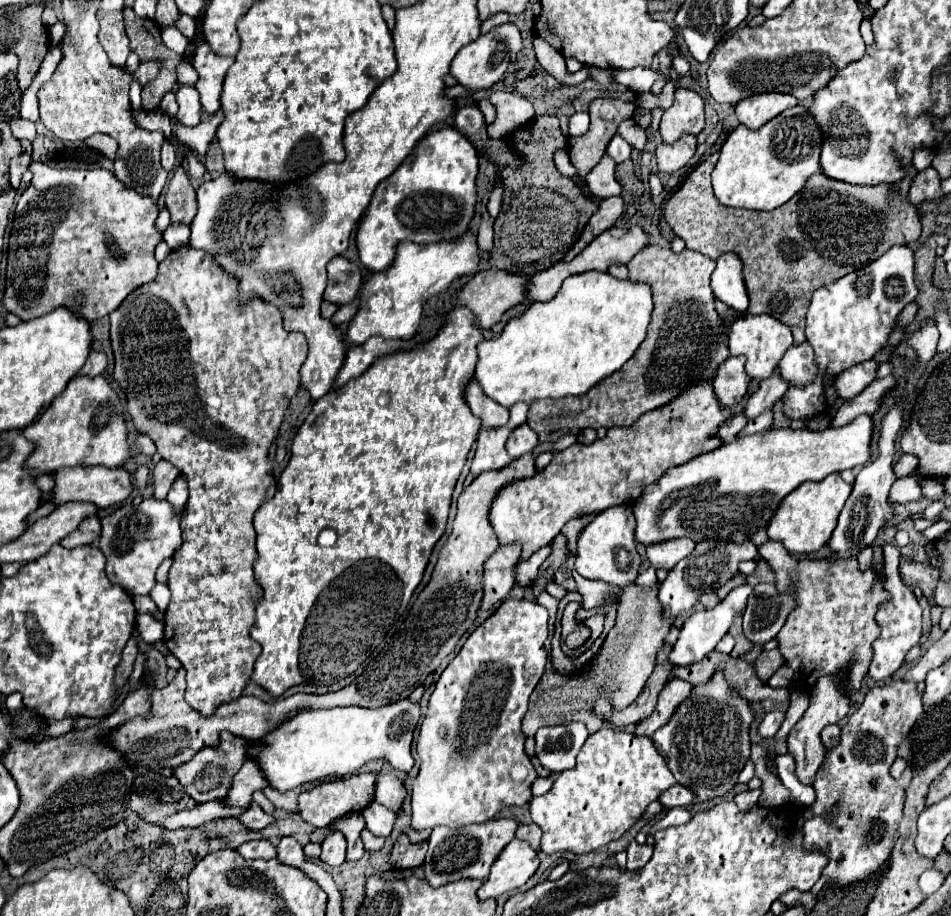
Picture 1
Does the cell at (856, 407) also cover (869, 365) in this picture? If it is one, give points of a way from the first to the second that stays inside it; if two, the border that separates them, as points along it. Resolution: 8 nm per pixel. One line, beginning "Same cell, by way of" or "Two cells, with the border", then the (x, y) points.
Two cells, with the border (845, 401), (860, 394), (868, 384), (877, 379)

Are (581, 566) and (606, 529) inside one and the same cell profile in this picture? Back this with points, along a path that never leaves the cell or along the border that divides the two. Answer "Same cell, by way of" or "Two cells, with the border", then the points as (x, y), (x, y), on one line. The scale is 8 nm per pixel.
Same cell, by way of (598, 548)

